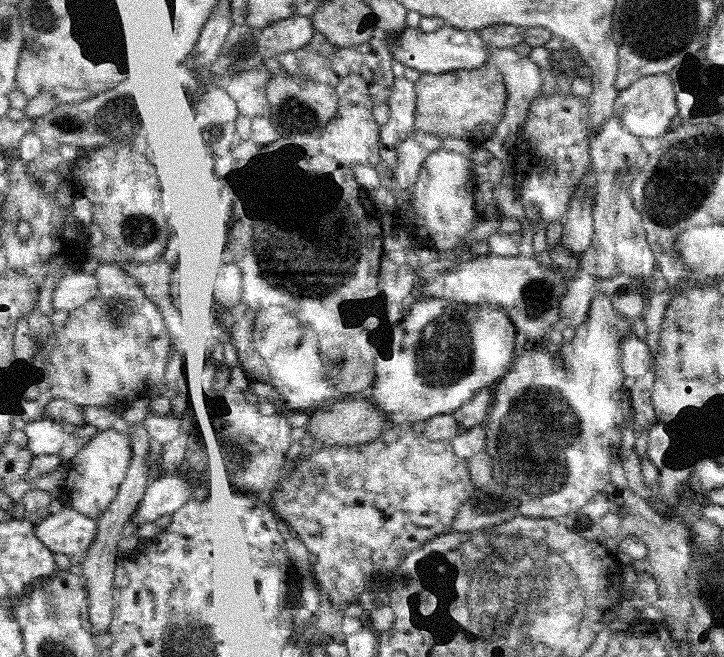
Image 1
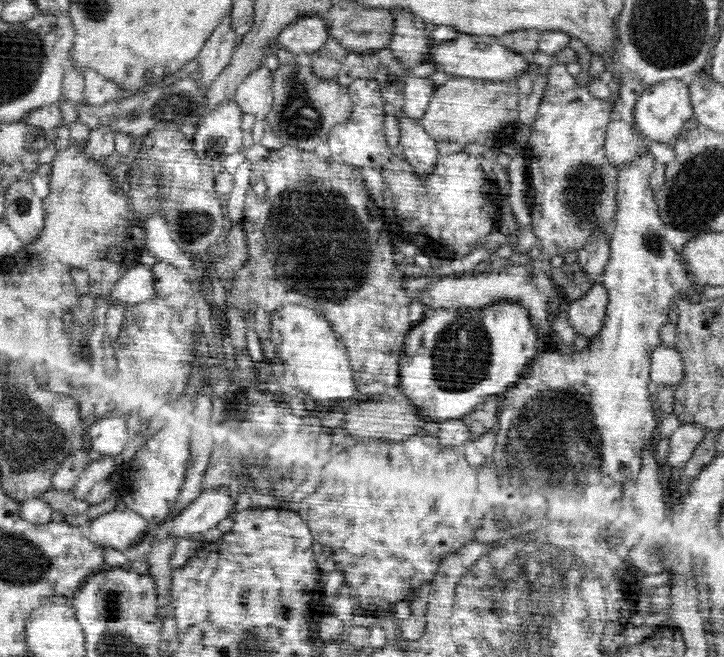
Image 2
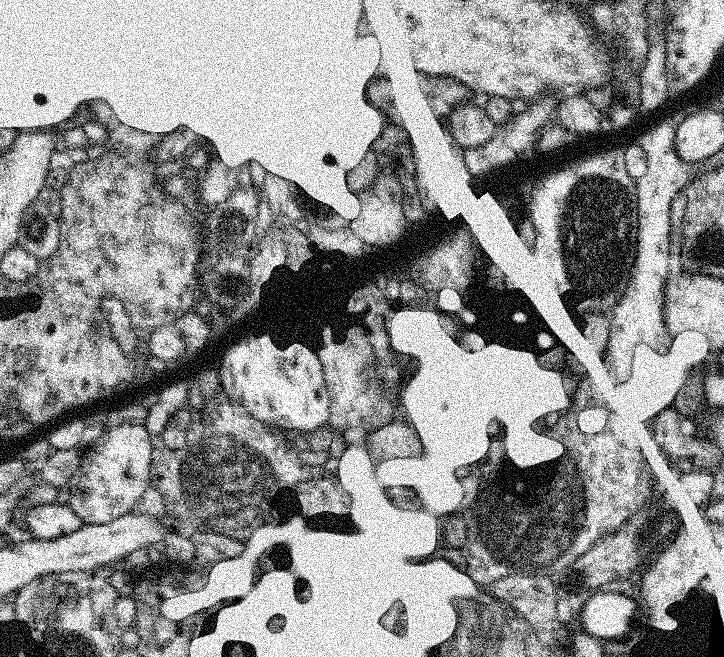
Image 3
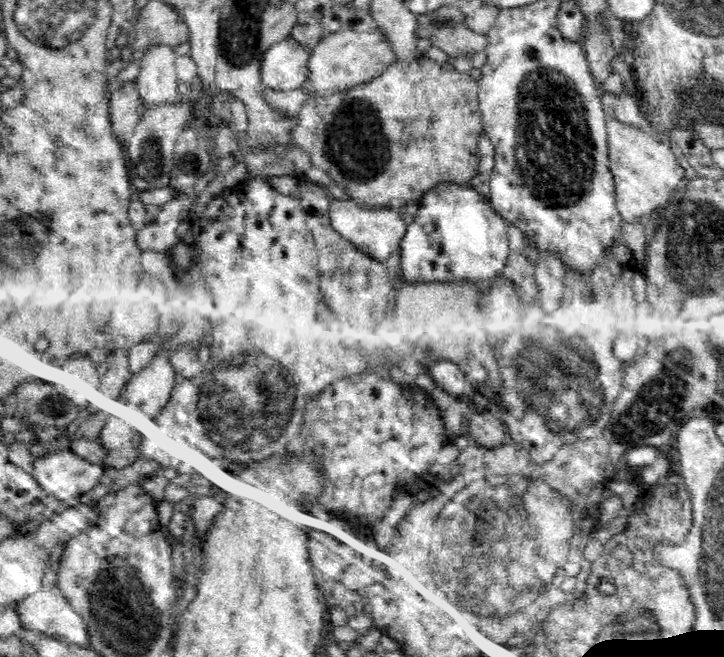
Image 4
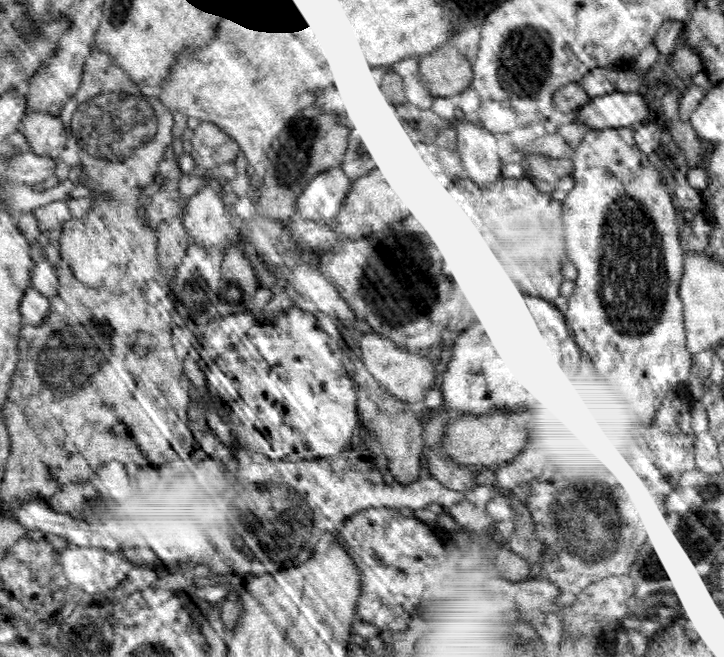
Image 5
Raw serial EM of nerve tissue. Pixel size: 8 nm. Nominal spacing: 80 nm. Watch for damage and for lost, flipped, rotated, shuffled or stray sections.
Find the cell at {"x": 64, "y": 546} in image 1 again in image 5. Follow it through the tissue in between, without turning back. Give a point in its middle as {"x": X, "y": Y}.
{"x": 93, "y": 570}

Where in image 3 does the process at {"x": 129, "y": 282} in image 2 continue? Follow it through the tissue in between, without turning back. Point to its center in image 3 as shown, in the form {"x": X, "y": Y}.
{"x": 166, "y": 344}

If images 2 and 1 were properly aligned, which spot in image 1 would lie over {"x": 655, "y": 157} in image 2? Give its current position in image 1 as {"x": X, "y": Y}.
{"x": 641, "y": 152}

